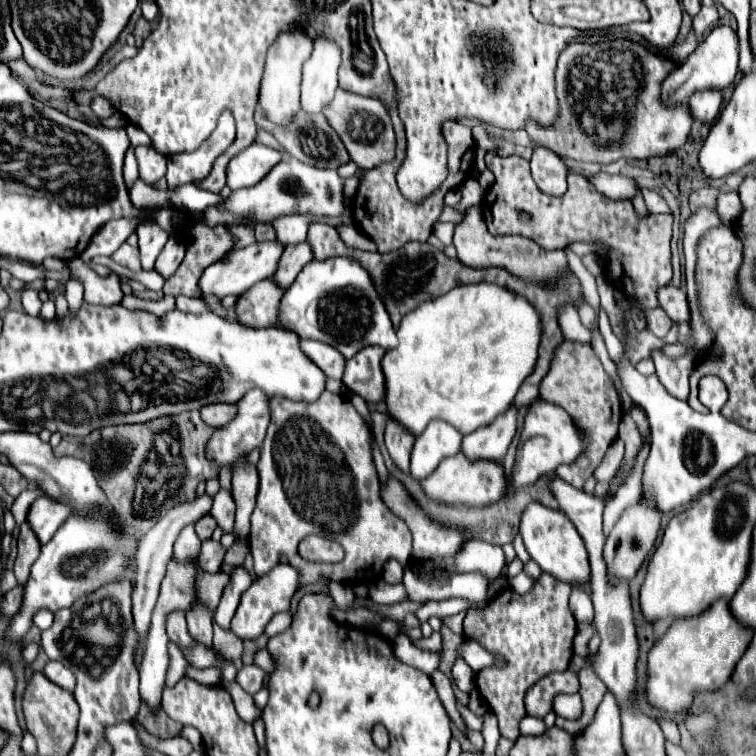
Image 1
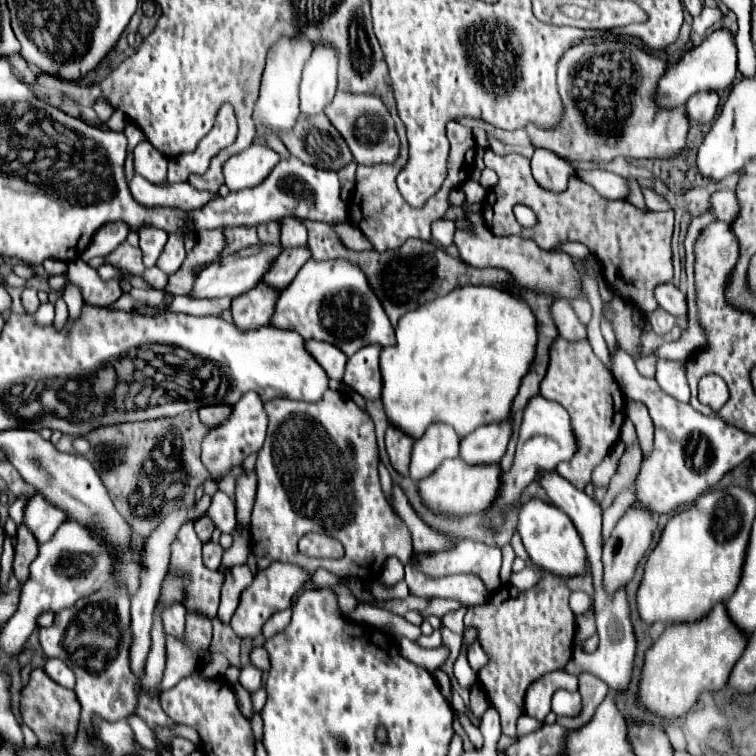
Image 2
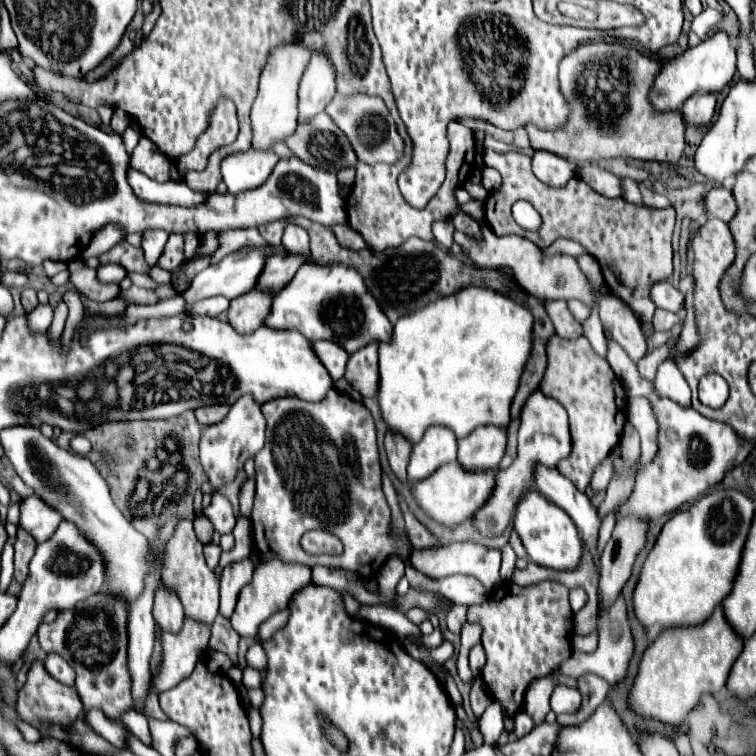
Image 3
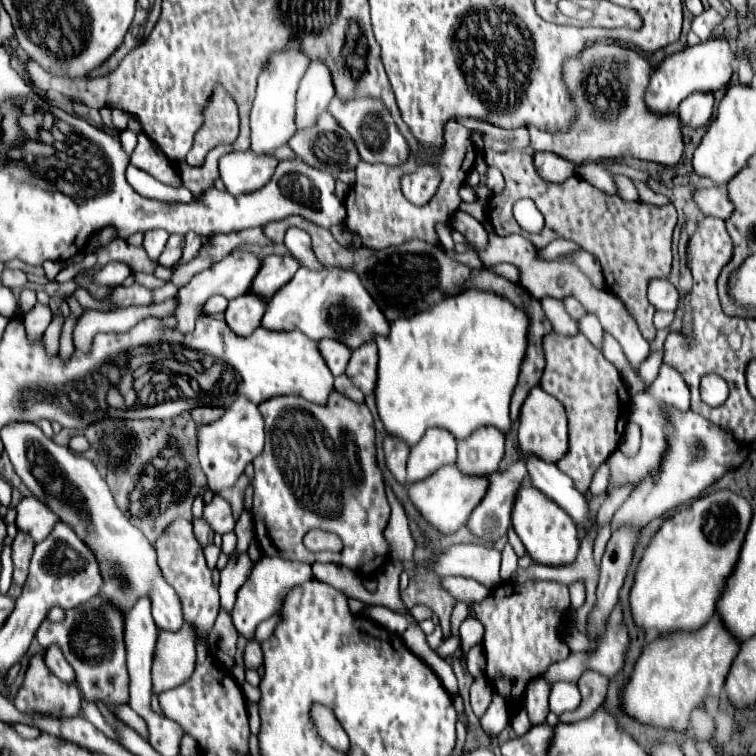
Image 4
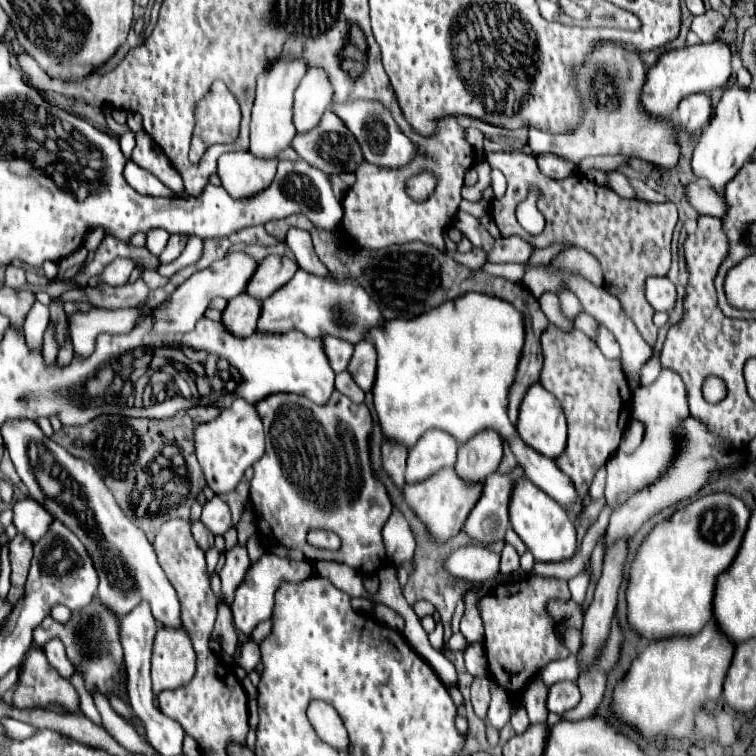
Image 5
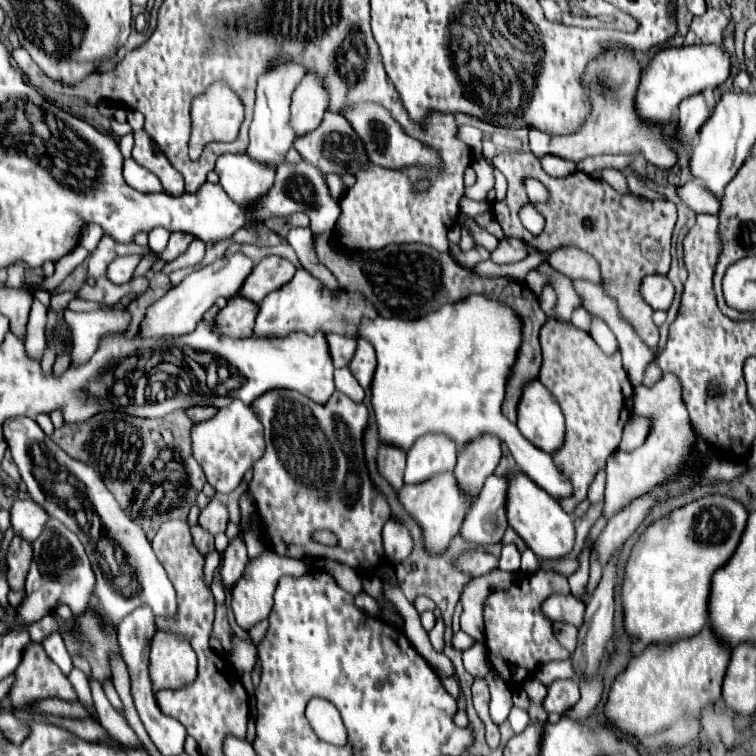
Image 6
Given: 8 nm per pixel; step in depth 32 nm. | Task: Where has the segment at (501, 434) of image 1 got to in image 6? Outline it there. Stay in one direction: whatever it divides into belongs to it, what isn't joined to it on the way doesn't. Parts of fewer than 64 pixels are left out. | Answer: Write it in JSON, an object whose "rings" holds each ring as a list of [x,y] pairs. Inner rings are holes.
{"rings":[[[492,434],[476,436],[472,442],[460,448],[454,476],[468,498],[476,498],[480,494],[484,480],[496,470],[500,456],[502,444]]]}

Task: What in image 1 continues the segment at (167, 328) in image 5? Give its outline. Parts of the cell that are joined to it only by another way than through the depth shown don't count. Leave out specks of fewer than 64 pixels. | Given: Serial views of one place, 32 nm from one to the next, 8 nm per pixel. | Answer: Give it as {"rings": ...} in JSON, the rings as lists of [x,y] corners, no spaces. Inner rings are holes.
{"rings":[[[276,240],[276,242],[256,242],[256,244],[250,244],[246,248],[240,248],[240,250],[232,250],[228,256],[224,256],[222,260],[214,262],[212,266],[208,266],[200,278],[200,290],[202,294],[216,294],[220,298],[228,296],[228,294],[234,294],[234,296],[240,296],[244,294],[246,290],[250,290],[256,282],[264,280],[264,278],[272,278],[276,268],[278,268],[278,260],[282,256],[282,250],[284,246]]]}

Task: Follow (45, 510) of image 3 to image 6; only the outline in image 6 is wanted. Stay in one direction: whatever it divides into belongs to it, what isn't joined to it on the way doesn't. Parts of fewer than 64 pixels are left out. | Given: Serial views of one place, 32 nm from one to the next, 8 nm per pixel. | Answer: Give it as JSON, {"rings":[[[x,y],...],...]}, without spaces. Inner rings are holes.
{"rings":[[[16,500],[12,506],[12,526],[18,536],[34,542],[40,532],[44,532],[44,524],[50,520],[50,516],[34,504],[34,500]]]}

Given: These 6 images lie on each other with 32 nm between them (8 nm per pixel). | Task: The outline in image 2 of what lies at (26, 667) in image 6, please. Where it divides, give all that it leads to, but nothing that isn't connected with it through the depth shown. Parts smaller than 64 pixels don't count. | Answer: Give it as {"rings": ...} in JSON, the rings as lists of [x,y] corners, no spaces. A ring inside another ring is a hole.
{"rings":[[[42,668],[32,670],[30,682],[22,690],[20,710],[24,724],[38,736],[38,746],[48,752],[66,752],[76,738],[78,730],[78,718],[80,718],[80,704],[76,700],[76,694],[68,688],[62,688],[54,680],[50,680]]]}

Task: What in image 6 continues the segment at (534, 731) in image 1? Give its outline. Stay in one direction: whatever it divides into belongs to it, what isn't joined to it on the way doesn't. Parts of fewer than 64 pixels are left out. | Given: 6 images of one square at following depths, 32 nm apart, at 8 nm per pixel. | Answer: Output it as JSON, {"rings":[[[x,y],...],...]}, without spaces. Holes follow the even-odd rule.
{"rings":[[[512,708],[512,712],[510,712],[510,718],[508,718],[508,722],[512,724],[512,728],[514,728],[514,732],[516,734],[520,734],[528,724],[530,724],[530,718],[528,718],[528,712],[526,710],[522,710],[522,708]]]}

